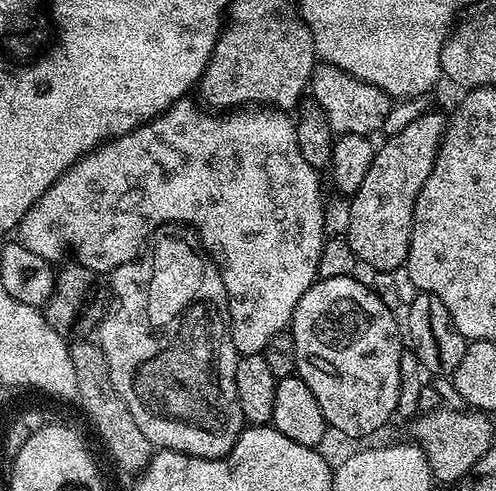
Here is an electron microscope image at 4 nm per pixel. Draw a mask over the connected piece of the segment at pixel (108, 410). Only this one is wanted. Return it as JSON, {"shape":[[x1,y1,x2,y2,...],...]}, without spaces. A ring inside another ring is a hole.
{"shape":[[77,339,71,345,71,356,75,369,75,379,78,381,76,400,84,411,84,416,96,427,102,443,108,447,112,460,124,472,139,474,151,462,154,449,151,442,138,430,138,422,134,422,134,414,122,402,118,390,114,390,114,382,110,382,110,370,106,366,106,354,99,343]]}

